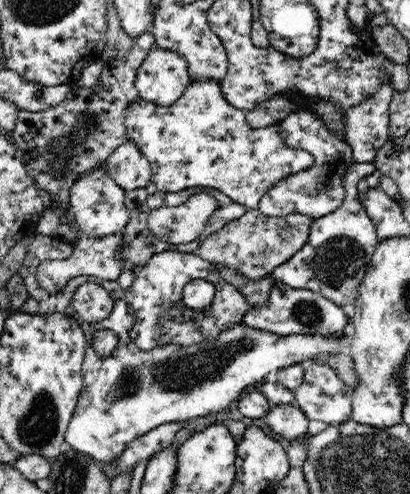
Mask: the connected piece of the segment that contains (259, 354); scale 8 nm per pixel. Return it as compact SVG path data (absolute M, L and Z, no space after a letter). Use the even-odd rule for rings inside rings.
M76 276L69 280L64 287L67 290L75 291L84 282L97 282L105 288L114 301L114 308L109 318L97 324L85 323L77 314L73 314L73 319L80 325L85 338L89 342L89 347L85 348L84 366L82 367L82 378L84 387L81 389L78 401L76 402L73 416L68 424L65 434L65 441L71 449L82 452L83 456L92 457L99 463L112 463L121 451L127 448L133 440L148 434L156 426L169 422L184 422L197 416L205 416L209 413L219 413L223 411L233 400L237 400L243 392L249 392L251 386L261 384L272 375L283 368L312 362L320 354L337 354L341 350L343 338L337 336L279 336L273 332L257 330L243 324L231 324L225 332L221 332L215 340L207 340L201 344L193 346L178 346L177 344L167 344L165 347L155 347L145 351L137 347L131 337L127 334L127 324L129 324L129 314L123 316L123 311L127 313L129 304L126 302L125 292L114 280L97 280L96 276ZM102 329L111 329L117 333L119 344L112 352L113 356L105 356L105 360L99 360L91 347L93 334Z

